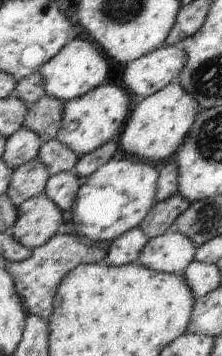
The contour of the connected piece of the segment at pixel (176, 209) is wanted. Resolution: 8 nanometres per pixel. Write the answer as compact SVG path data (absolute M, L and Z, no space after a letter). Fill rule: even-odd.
M177 192L169 199L156 202L142 223L140 229L150 238L156 238L173 229L176 219L190 207L190 201Z

